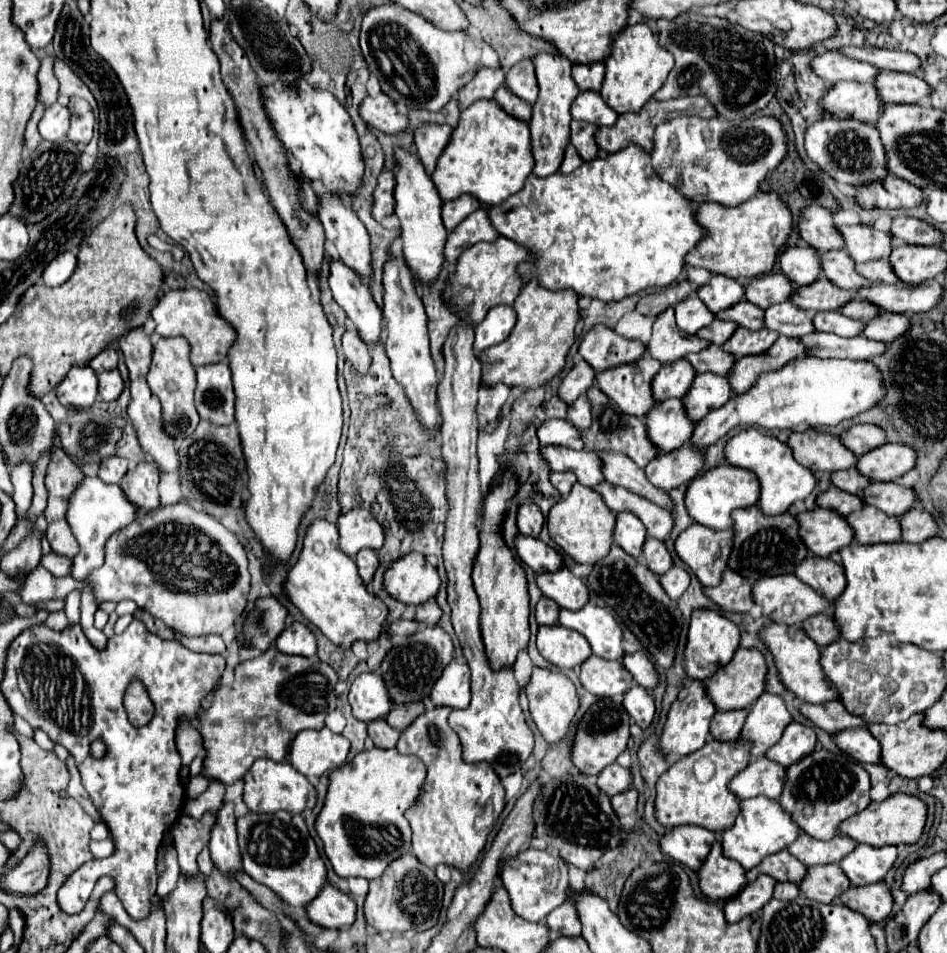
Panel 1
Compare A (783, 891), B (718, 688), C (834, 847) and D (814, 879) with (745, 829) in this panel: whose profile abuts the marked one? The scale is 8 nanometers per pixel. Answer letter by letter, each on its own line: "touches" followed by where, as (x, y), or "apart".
A: apart
B: apart
C: touches (795, 840)
D: apart

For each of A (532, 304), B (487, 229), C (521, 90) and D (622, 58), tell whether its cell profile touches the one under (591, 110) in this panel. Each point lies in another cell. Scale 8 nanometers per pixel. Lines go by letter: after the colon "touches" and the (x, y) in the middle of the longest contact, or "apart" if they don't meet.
A: apart
B: apart
C: apart
D: touches (608, 104)

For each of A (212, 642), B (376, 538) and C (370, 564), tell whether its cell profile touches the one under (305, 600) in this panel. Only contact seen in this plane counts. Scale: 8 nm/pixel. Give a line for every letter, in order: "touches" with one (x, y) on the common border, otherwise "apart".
A: apart
B: touches (339, 544)
C: touches (358, 571)

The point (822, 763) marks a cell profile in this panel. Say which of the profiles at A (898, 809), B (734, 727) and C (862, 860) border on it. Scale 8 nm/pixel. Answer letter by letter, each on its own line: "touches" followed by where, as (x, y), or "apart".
A: touches (851, 816)
B: apart
C: apart

